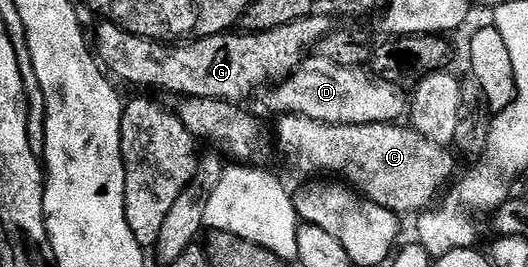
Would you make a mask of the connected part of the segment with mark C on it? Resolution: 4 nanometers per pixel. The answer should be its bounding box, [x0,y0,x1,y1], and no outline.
[276,114,457,216]

